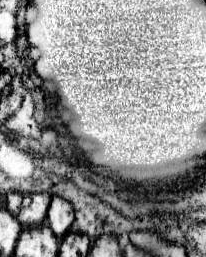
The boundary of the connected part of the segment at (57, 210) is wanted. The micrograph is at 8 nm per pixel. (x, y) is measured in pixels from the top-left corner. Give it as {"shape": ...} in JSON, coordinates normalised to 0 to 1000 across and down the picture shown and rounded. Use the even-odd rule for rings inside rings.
{"shape":[[[257,767],[248,774],[248,798],[238,798],[238,821],[228,821],[228,868],[238,883],[257,891],[257,907],[296,930],[335,891],[345,891],[345,868],[354,868],[354,805],[345,790],[325,790],[316,774],[286,774],[286,767]]]}

